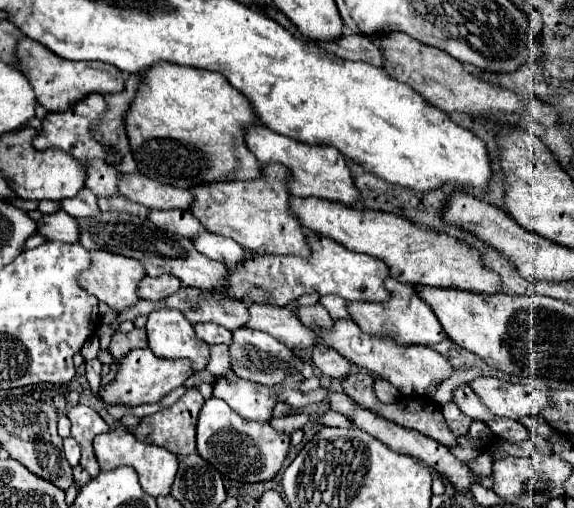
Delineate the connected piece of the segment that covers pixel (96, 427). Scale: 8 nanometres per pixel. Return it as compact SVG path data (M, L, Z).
M75 405L67 409L67 417L71 421L71 437L77 439L77 443L81 445L81 465L89 471L91 477L97 477L99 465L95 459L95 451L93 451L93 439L105 431L109 431L109 425L103 421L103 417L93 411L87 405Z

